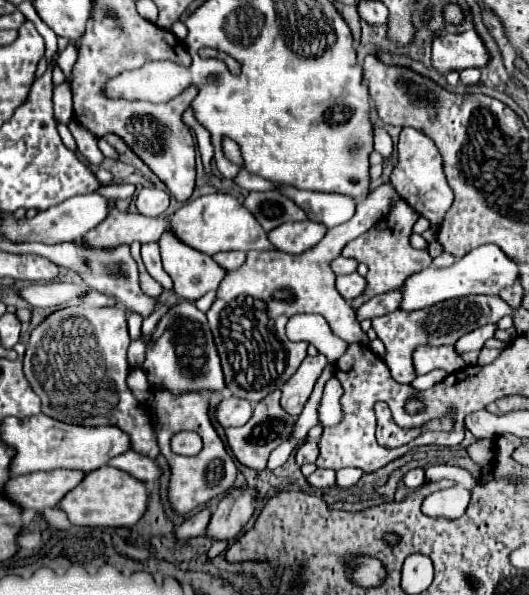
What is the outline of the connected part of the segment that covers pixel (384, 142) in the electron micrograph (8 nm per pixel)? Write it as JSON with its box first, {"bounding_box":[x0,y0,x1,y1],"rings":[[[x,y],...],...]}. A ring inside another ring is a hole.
{"bounding_box":[374,125,392,157],"rings":[[[374,125],[374,149],[386,157],[392,155],[392,139],[388,135],[386,129],[382,129],[382,125]]]}

